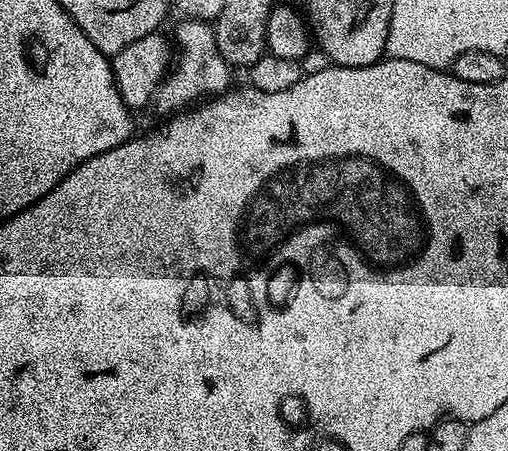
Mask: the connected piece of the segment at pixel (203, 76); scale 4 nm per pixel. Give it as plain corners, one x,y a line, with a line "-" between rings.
183,19
180,22
175,29
175,45
173,41
174,52
176,49
179,54
176,57
174,54
173,64
166,70
163,82
156,89
153,98
153,109
167,113
166,115
190,110
196,103
214,99
232,88
233,69
221,55
221,51
217,51
214,28
205,21

